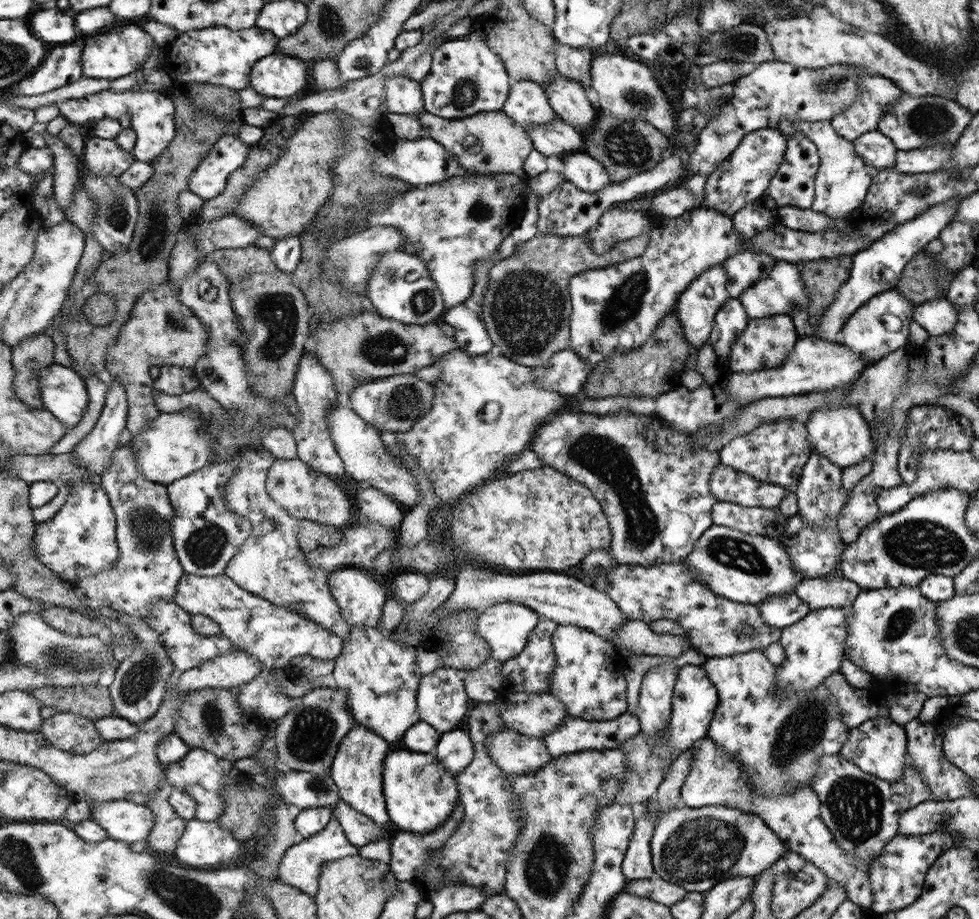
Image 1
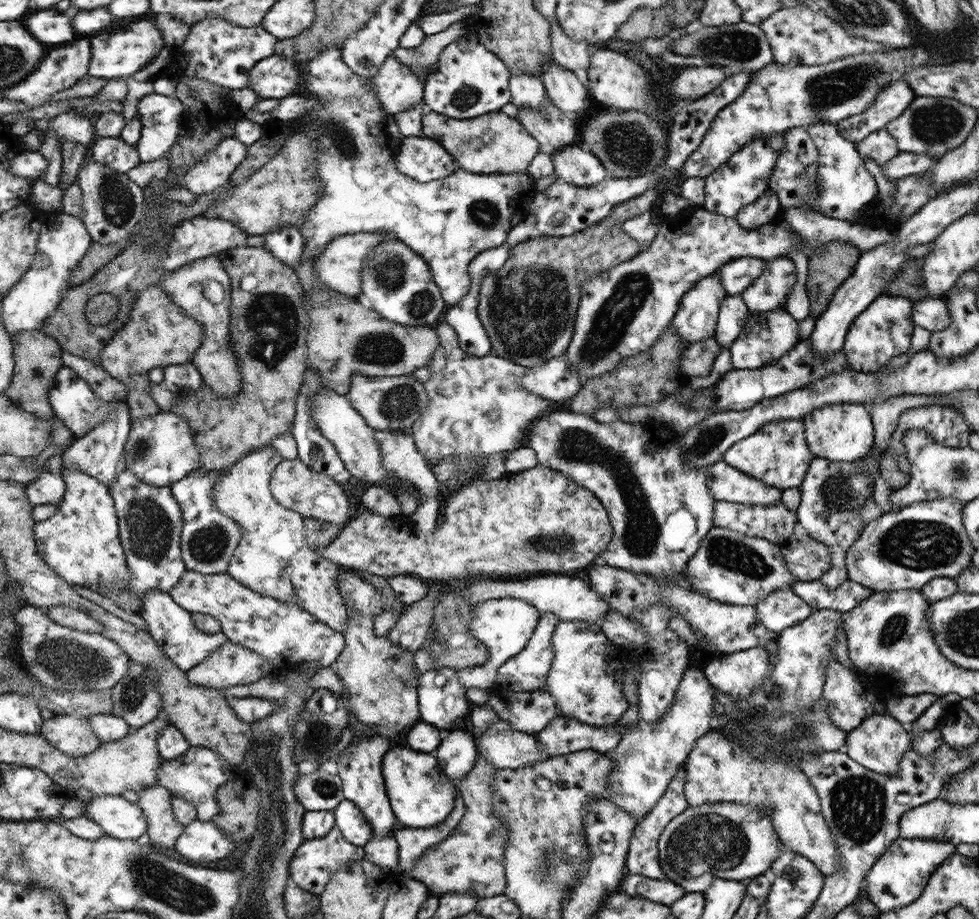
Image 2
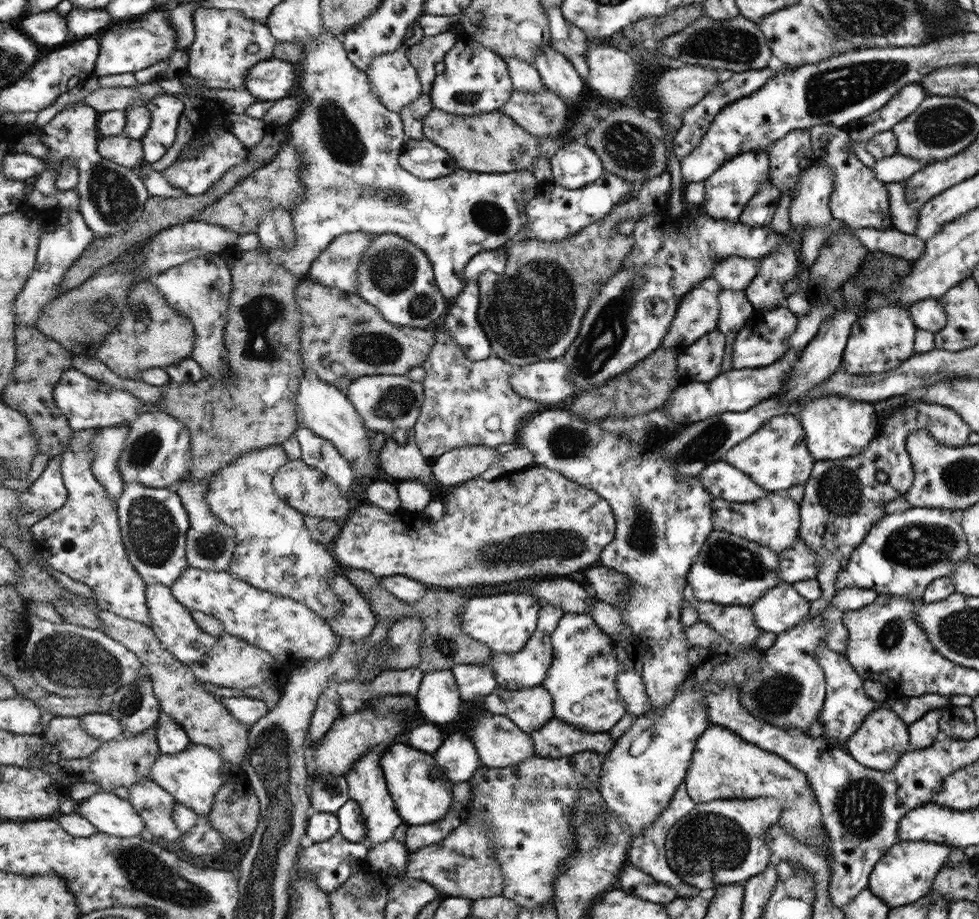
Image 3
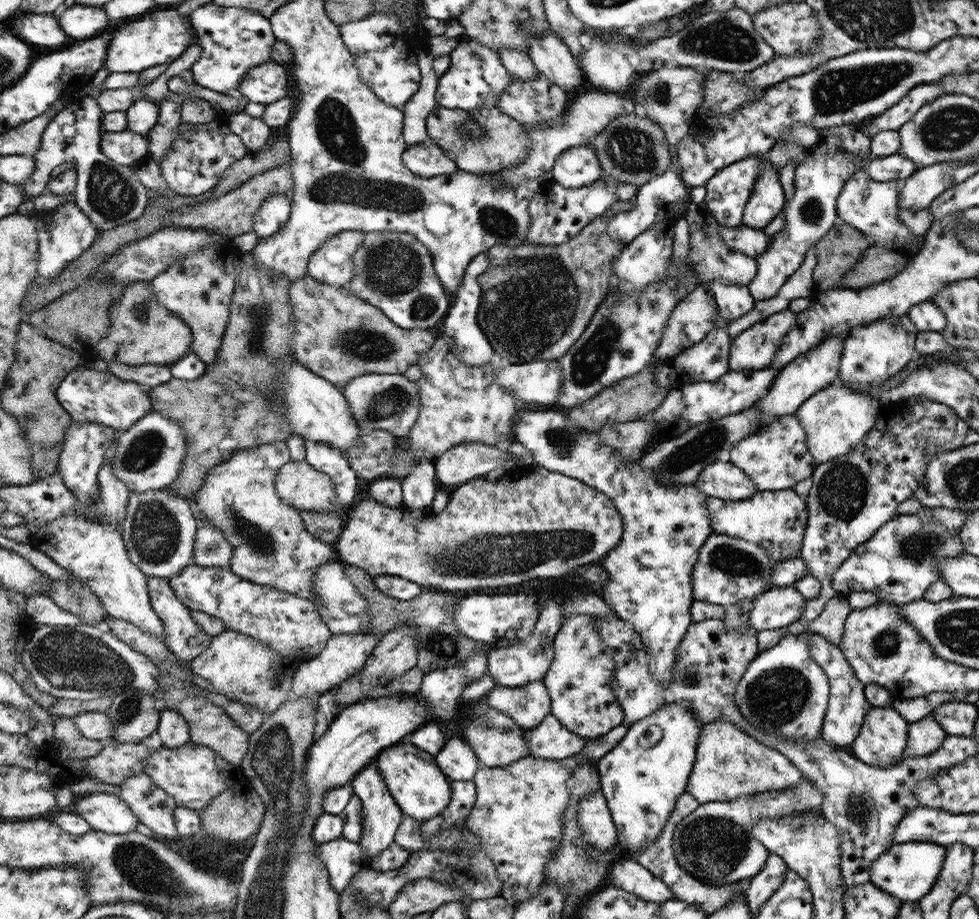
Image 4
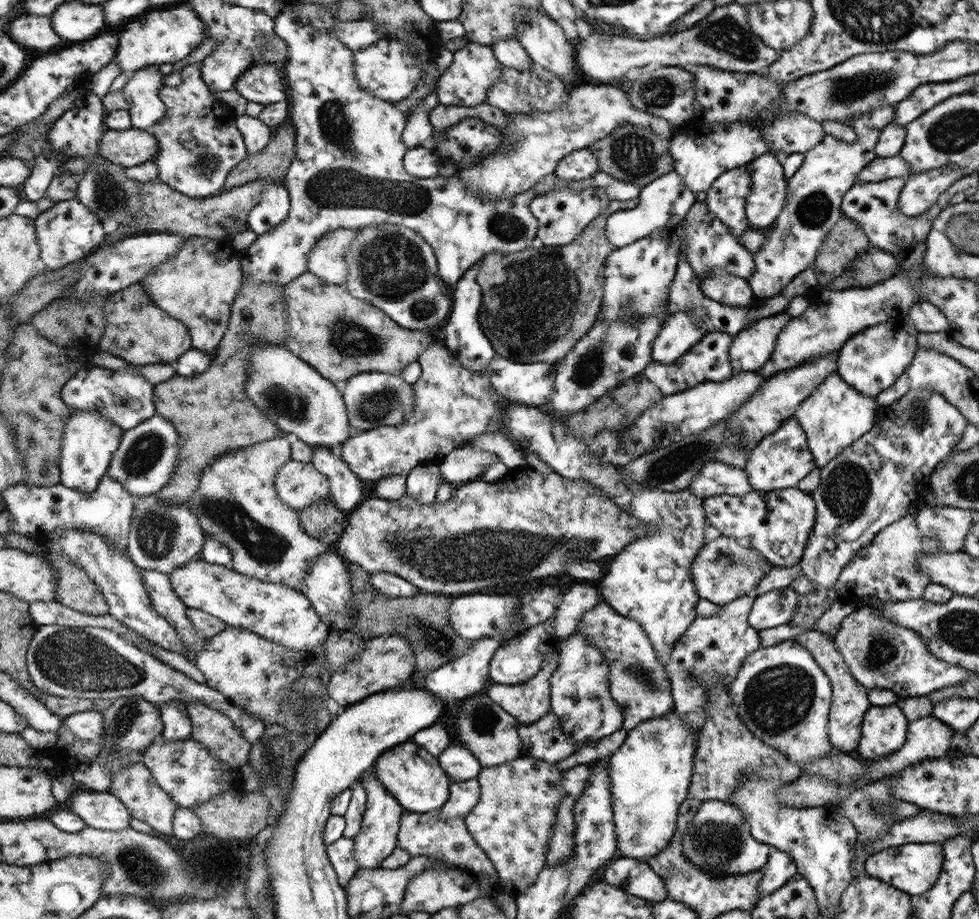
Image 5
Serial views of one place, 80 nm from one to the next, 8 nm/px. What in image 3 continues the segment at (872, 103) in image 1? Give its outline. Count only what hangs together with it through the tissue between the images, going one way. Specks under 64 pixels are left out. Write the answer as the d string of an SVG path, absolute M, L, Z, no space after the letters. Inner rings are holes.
M916 82L910 83L900 88L891 100L884 104L884 108L846 124L842 130L848 134L851 142L866 143L872 136L891 131L896 124L906 120L927 96L923 86Z

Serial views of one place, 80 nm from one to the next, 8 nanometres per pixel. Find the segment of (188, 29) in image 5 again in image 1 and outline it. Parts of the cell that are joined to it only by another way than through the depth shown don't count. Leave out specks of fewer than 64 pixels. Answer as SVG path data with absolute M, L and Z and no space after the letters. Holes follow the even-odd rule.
M140 25L120 28L120 32L112 32L108 36L102 34L102 36L86 38L82 54L83 76L114 80L114 78L136 72L149 57L152 48L154 48L152 36L146 34Z

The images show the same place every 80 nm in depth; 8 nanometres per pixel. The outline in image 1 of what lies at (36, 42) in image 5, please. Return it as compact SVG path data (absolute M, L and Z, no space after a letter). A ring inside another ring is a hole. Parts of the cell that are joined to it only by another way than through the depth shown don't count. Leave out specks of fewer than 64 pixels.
M51 4L39 9L38 14L30 17L30 24L35 29L36 36L44 42L70 42L78 36L74 16L70 7L59 9Z

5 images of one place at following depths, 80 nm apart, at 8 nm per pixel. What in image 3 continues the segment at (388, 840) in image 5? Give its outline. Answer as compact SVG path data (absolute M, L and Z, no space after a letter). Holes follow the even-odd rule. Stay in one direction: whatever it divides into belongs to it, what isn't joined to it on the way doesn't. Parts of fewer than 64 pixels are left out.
M387 744L376 745L366 755L362 756L362 759L345 776L349 798L359 801L363 811L367 825L366 844L386 843L387 840L394 838L395 831L403 823L403 817L399 815L395 801L387 788L386 777L382 769L382 756L387 747Z

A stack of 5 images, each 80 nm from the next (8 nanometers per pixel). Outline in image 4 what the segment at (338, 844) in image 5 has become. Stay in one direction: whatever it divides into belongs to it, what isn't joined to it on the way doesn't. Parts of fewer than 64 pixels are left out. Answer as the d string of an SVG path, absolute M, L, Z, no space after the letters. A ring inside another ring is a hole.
M342 837L321 844L317 848L317 856L328 869L331 887L336 892L348 887L352 878L364 868L364 854L362 846Z

